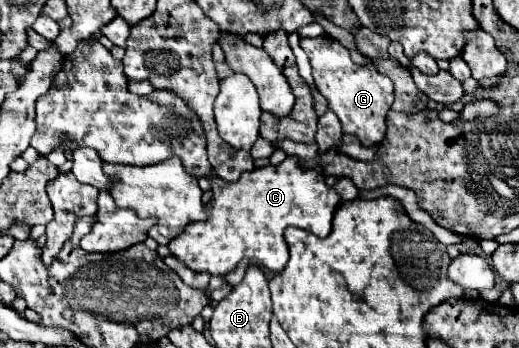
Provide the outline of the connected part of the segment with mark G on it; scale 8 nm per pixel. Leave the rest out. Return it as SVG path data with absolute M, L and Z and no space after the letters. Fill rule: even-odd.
M300 38L300 46L310 58L316 88L328 100L330 110L340 118L342 130L346 134L354 134L366 146L382 142L386 132L386 114L394 102L392 80L386 74L380 74L372 62L364 66L354 64L350 50L344 48L336 38Z

